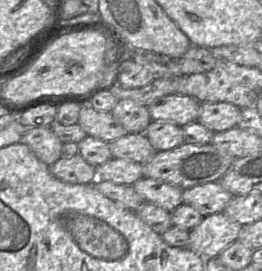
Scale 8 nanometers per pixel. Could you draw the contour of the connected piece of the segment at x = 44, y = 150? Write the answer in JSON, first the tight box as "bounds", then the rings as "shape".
{"bounds":[20,126,63,166],"shape":[[[51,126],[27,128],[20,142],[29,146],[37,158],[48,166],[62,158],[63,143]]]}

